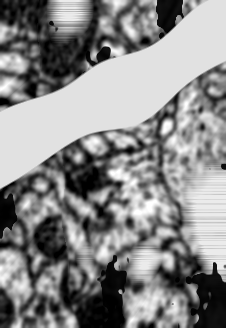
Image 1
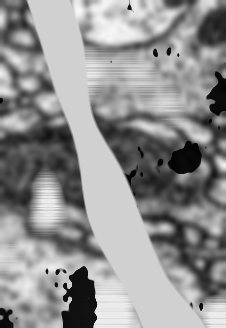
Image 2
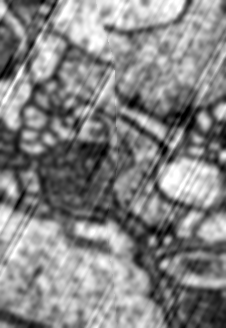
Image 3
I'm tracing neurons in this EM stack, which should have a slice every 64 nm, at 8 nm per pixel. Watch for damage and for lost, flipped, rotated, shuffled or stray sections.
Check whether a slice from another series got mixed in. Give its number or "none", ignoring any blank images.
1

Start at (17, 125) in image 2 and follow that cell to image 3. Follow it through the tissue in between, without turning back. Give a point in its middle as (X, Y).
(34, 119)

